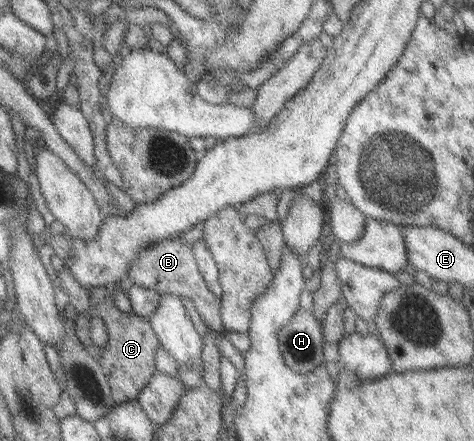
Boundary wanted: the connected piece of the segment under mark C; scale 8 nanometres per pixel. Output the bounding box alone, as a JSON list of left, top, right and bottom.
[74,287,159,405]

